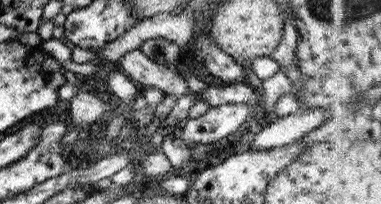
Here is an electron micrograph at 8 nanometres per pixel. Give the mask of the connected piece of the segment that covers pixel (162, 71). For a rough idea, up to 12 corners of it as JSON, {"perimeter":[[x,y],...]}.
{"perimeter":[[139,48],[115,64],[140,89],[189,95],[183,77]]}

